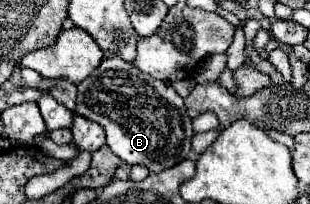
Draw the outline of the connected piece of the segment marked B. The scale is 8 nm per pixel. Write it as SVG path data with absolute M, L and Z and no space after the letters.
M118 56L104 58L102 64L92 72L92 76L88 76L82 84L78 84L76 114L104 128L106 144L120 160L128 164L142 164L150 172L162 172L162 170L172 168L174 164L186 160L192 150L190 142L192 142L194 130L192 130L192 120L188 120L184 100L174 92L170 84L136 70L136 66L120 60Z

